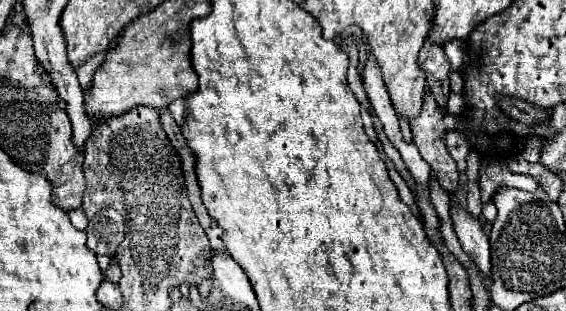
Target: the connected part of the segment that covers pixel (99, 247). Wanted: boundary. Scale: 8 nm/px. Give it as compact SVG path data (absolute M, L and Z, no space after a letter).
M101 208L87 226L87 248L95 254L113 256L123 242L123 216L113 208Z

